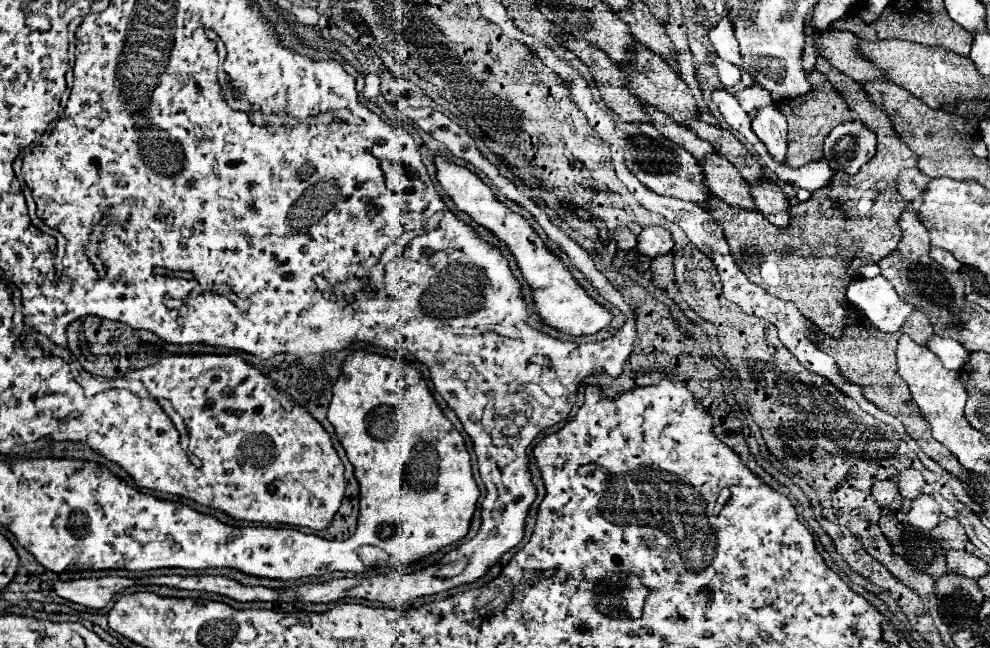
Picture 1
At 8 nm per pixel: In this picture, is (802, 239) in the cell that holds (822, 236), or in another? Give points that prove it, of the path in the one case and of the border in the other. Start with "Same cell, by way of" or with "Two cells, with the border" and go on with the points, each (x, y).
Same cell, by way of (812, 231)

